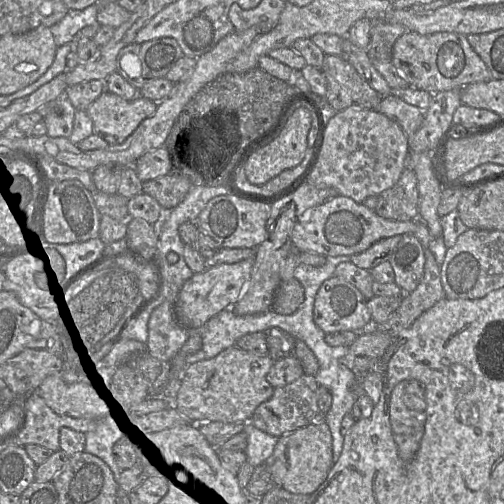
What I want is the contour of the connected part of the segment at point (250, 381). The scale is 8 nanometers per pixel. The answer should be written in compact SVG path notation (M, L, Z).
M237 345L211 359L188 365L177 392L177 409L194 424L206 422L247 423L256 408L269 400L275 388L267 381L274 360L269 355L256 355Z

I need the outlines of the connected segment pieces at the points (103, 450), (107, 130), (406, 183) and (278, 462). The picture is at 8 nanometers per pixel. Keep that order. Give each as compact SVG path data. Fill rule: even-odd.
M117 412L115 415L96 420L96 426L93 430L85 433L84 452L90 453L100 458L112 471L116 482L118 482L121 470L116 465L112 447L114 443L122 437L122 424L128 417Z
M106 89L86 111L93 122L94 133L103 137L109 145L117 145L123 143L142 121L151 117L155 113L157 106L157 102L140 95L137 95L132 100L126 100Z
M406 167L397 183L391 188L378 194L379 204L373 210L382 218L394 221L416 220L419 216L419 193L415 172Z
M323 419L281 436L269 461L274 485L290 493L312 494L327 479L333 466L332 435Z

